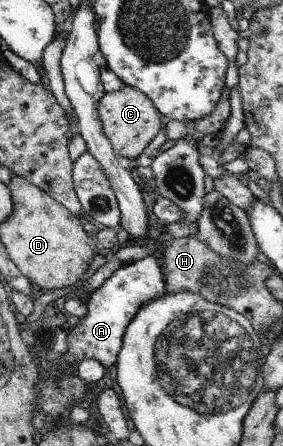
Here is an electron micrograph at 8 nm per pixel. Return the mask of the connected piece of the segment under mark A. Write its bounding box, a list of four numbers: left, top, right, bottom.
[64,250,168,368]

